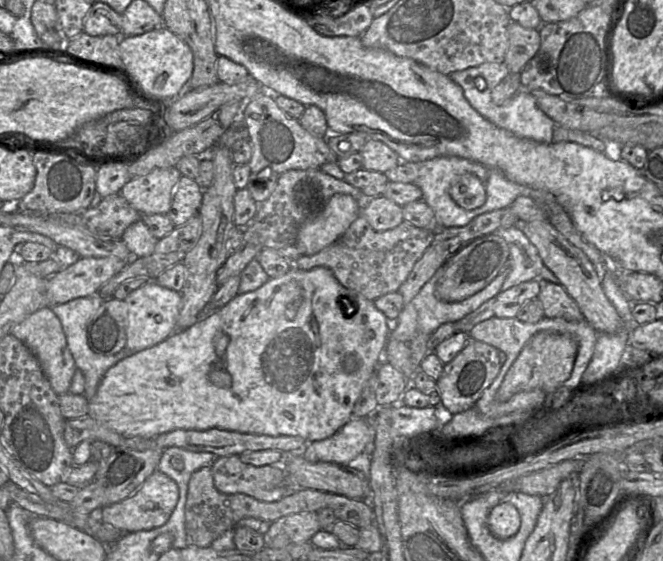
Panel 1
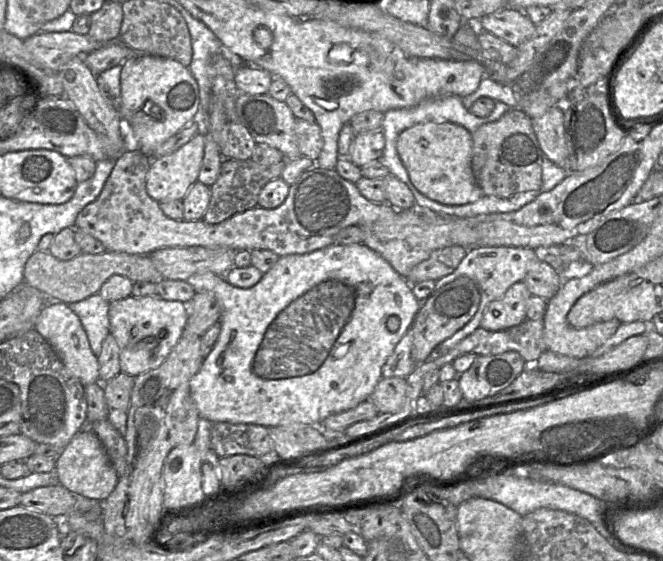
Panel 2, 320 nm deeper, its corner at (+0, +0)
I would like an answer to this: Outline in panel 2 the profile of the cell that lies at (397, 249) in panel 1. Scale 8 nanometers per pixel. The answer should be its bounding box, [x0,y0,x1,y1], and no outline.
[406,246,468,284]

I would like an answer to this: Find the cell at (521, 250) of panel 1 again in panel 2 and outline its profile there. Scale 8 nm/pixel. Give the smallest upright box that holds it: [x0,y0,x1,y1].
[428,247,541,361]

